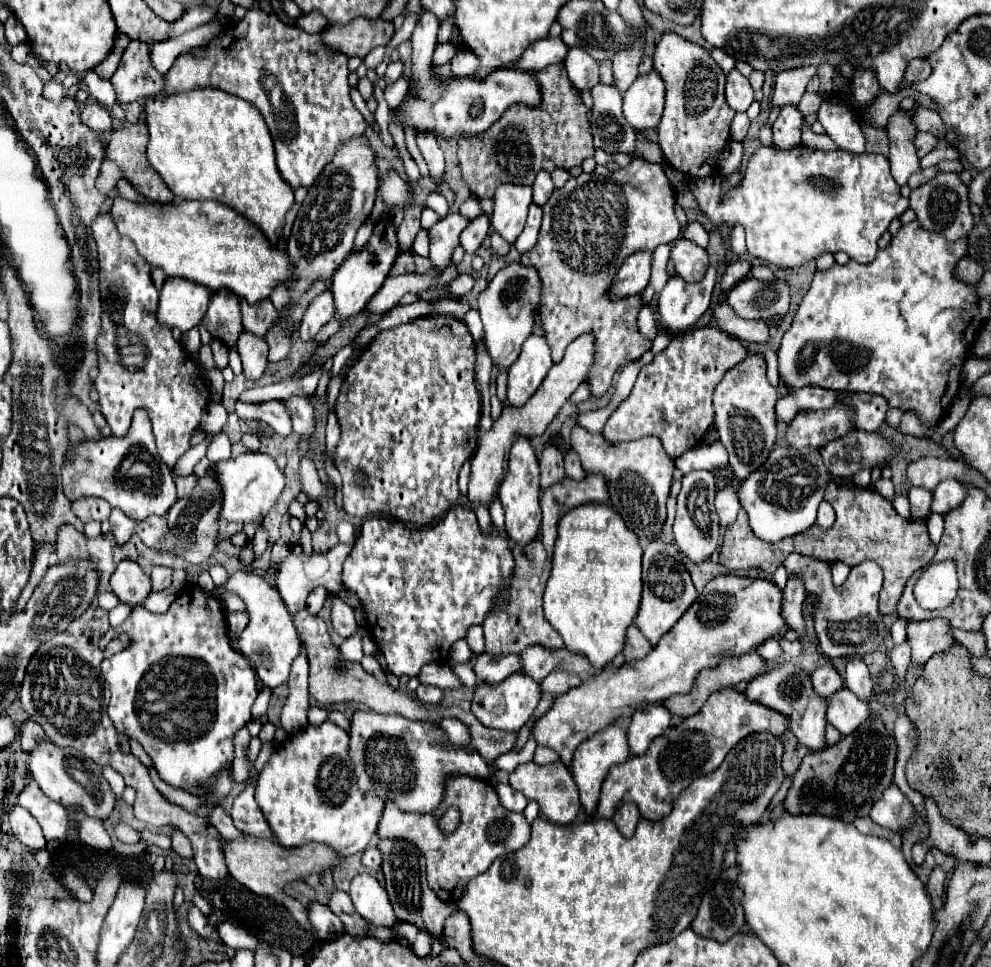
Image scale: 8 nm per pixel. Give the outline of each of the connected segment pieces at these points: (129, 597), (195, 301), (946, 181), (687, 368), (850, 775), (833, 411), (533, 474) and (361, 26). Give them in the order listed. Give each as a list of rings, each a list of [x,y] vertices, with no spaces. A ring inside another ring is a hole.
[[[123,559],[117,565],[115,573],[109,579],[109,585],[123,603],[129,603],[133,607],[143,603],[151,593],[149,575],[145,575],[145,571],[131,559]]]
[[[169,277],[159,293],[155,317],[159,325],[179,327],[181,333],[197,327],[207,311],[209,289],[181,277]]]
[[[939,173],[925,185],[911,191],[911,209],[917,213],[919,225],[933,233],[941,233],[947,241],[965,239],[973,229],[973,215],[969,211],[967,187],[961,183],[957,173]]]
[[[701,327],[701,329],[695,329],[693,333],[687,331],[683,335],[673,337],[673,341],[667,345],[667,349],[661,351],[659,355],[655,355],[653,361],[639,371],[639,377],[637,377],[637,383],[635,383],[631,395],[607,419],[603,437],[611,443],[619,443],[619,441],[635,441],[645,435],[657,435],[663,441],[667,455],[671,459],[677,459],[687,449],[695,447],[701,441],[701,437],[705,435],[705,431],[711,427],[713,415],[715,415],[713,405],[711,405],[713,389],[721,381],[723,373],[729,367],[737,365],[741,359],[745,359],[745,355],[747,355],[747,349],[739,341],[727,337],[725,333],[721,333],[719,329],[713,329],[713,327]]]
[[[871,719],[855,733],[847,735],[839,743],[825,751],[809,753],[797,773],[785,797],[785,813],[789,815],[823,815],[839,819],[851,825],[857,817],[867,817],[873,803],[889,787],[895,771],[897,745],[887,735],[881,719]]]
[[[833,405],[827,411],[799,411],[787,425],[787,443],[793,449],[823,447],[825,443],[853,429],[853,413],[845,405]]]
[[[517,437],[517,441],[511,447],[509,455],[509,471],[501,483],[499,499],[505,511],[505,527],[511,541],[517,545],[525,545],[537,537],[539,525],[541,525],[541,507],[539,507],[539,463],[535,457],[535,451],[527,437]]]
[[[377,19],[377,21],[349,21],[349,25],[331,25],[323,29],[321,37],[323,43],[331,49],[337,49],[339,53],[345,53],[349,57],[365,57],[373,47],[387,45],[393,37],[395,29],[391,21]]]

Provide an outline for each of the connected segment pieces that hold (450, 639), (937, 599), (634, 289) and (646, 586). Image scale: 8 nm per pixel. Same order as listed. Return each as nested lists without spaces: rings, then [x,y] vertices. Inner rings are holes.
[[[453,507],[449,509],[449,513],[435,525],[435,527],[429,527],[429,529],[407,529],[403,527],[401,523],[395,523],[391,519],[385,519],[385,517],[373,517],[373,519],[367,519],[363,521],[361,525],[361,531],[359,531],[359,537],[353,545],[353,551],[349,553],[349,557],[345,559],[343,563],[343,585],[347,591],[355,593],[363,605],[363,611],[365,611],[365,617],[367,617],[367,623],[369,623],[369,629],[387,661],[387,669],[401,677],[401,675],[419,675],[421,667],[427,665],[427,663],[433,663],[433,661],[447,661],[449,657],[449,649],[451,645],[457,641],[457,639],[463,639],[467,629],[471,625],[481,625],[485,615],[491,611],[493,607],[493,597],[497,593],[497,589],[501,589],[509,579],[509,575],[513,573],[513,557],[511,557],[511,549],[509,549],[509,543],[499,537],[497,533],[493,533],[491,537],[483,537],[481,535],[481,529],[477,525],[477,517],[475,513],[469,509],[469,507]]]
[[[941,561],[929,565],[915,583],[915,599],[923,609],[945,609],[957,595],[957,565]]]
[[[651,251],[633,253],[627,261],[623,261],[623,265],[617,271],[607,291],[609,301],[619,301],[635,293],[641,293],[649,283],[649,273],[651,273]]]
[[[653,539],[643,553],[643,597],[633,623],[649,639],[651,645],[657,645],[657,641],[681,619],[681,613],[685,613],[685,609],[689,609],[695,599],[697,589],[685,563],[681,561],[677,545]]]

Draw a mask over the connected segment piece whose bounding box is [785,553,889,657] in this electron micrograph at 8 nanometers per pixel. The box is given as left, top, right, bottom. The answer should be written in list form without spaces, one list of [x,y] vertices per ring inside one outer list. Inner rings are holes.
[[[791,553],[785,559],[785,569],[789,575],[799,573],[805,581],[807,591],[817,593],[821,601],[813,621],[819,647],[827,657],[863,657],[875,653],[879,649],[879,643],[889,637],[889,629],[885,627],[879,613],[879,591],[883,585],[883,573],[877,563],[865,561],[861,565],[855,565],[841,587],[831,585],[829,563],[817,561],[813,557],[801,557],[801,553]]]

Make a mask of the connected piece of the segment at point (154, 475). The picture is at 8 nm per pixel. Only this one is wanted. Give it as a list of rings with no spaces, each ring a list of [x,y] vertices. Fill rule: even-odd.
[[[137,409],[131,421],[129,435],[101,435],[99,439],[85,439],[73,447],[73,457],[65,457],[63,467],[63,491],[67,499],[75,501],[81,497],[101,497],[109,501],[111,507],[121,509],[135,521],[143,521],[149,515],[167,515],[171,505],[177,501],[175,479],[171,469],[161,461],[153,433],[151,421],[145,409]],[[129,457],[129,481],[117,481],[121,465]]]

